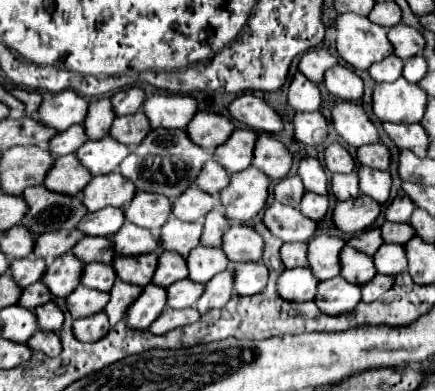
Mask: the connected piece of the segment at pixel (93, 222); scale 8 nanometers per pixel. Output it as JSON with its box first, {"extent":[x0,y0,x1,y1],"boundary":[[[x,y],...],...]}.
{"extent":[78,208,124,236],"boundary":[[[104,208],[92,214],[86,214],[78,222],[78,230],[86,236],[110,236],[124,224],[124,210],[122,208]]]}

